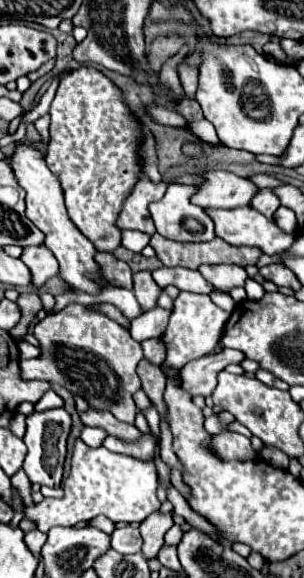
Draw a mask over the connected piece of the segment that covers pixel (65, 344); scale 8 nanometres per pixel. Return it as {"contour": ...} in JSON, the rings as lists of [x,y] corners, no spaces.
{"contour":[[[69,304],[61,312],[47,314],[37,322],[33,336],[39,340],[41,356],[21,362],[23,378],[59,382],[71,394],[85,398],[93,410],[107,410],[121,422],[135,422],[139,408],[133,394],[141,390],[135,368],[143,360],[143,348],[131,338],[127,328],[81,304]]]}

